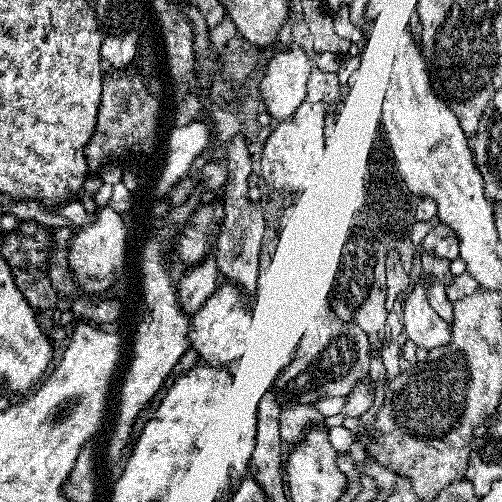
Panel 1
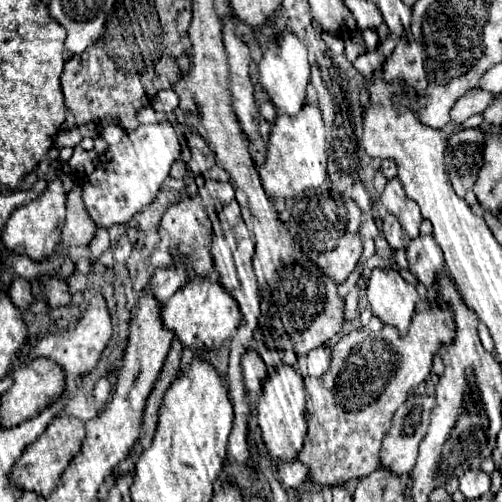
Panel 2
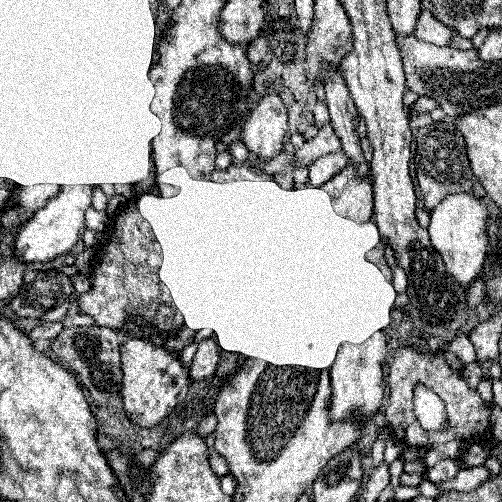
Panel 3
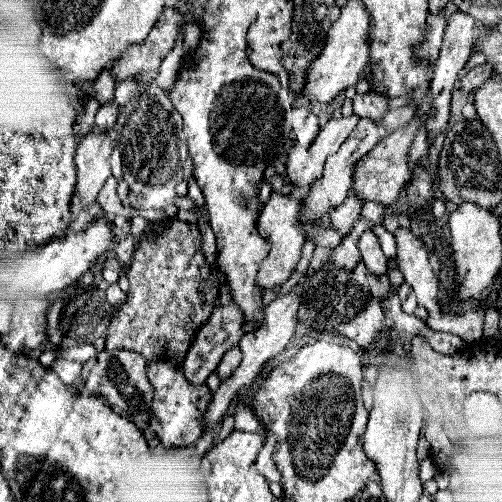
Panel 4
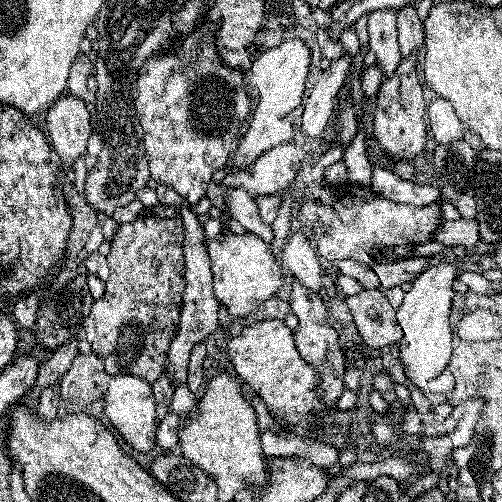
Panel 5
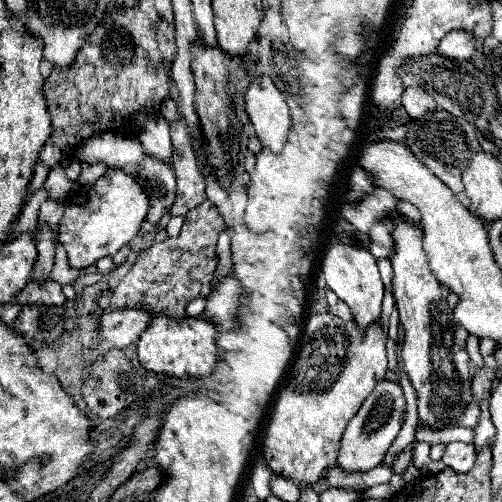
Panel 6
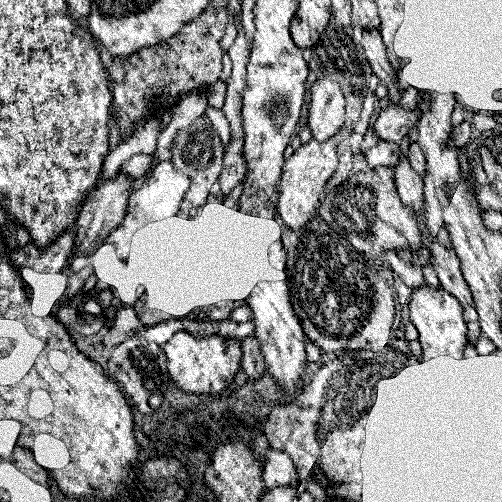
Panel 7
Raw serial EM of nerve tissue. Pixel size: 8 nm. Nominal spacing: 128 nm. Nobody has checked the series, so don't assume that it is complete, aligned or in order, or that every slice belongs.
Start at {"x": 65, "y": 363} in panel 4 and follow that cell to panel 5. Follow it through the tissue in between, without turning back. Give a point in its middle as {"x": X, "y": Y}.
{"x": 18, "y": 378}

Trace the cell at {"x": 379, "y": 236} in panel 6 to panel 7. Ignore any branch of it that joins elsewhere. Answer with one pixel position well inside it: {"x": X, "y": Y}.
{"x": 449, "y": 269}

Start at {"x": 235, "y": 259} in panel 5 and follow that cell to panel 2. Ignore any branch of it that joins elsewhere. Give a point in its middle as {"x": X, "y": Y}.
{"x": 298, "y": 153}

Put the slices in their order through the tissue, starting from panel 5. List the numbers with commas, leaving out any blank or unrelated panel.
5, 4, 3, 7, 6, 2, 1

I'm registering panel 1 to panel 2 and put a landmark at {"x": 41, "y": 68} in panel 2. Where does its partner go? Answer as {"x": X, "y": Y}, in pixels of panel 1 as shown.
{"x": 77, "y": 85}

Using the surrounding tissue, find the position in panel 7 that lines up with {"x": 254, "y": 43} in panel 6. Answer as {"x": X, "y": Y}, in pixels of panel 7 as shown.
{"x": 320, "y": 28}

